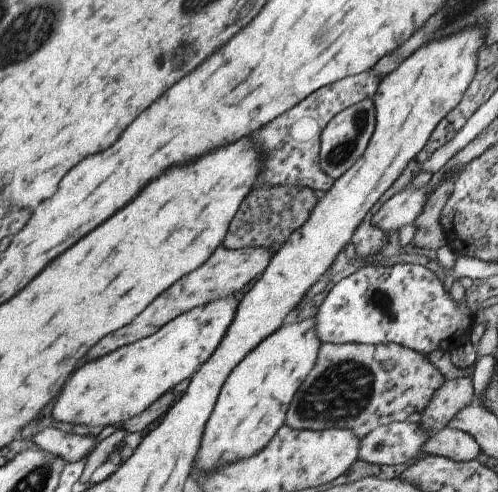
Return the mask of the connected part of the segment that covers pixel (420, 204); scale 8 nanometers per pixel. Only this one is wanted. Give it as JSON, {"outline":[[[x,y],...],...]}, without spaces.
{"outline":[[[425,186],[418,190],[406,188],[389,198],[376,212],[370,215],[371,224],[382,231],[398,231],[406,224],[413,224],[424,208],[427,196]]]}

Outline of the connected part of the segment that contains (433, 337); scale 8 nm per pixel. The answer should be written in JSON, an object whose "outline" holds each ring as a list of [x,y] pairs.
{"outline":[[[412,263],[396,264],[395,266],[369,265],[360,268],[358,271],[332,286],[315,315],[315,331],[317,339],[321,343],[366,343],[371,345],[380,343],[396,343],[402,346],[407,346],[408,348],[413,348],[415,351],[424,354],[424,356],[428,356],[435,349],[444,350],[445,353],[449,353],[451,348],[458,347],[468,341],[469,335],[475,325],[476,317],[477,316],[467,305],[466,300],[464,303],[460,304],[454,302],[454,299],[451,297],[451,293],[446,292],[444,289],[443,282],[425,266]]]}

